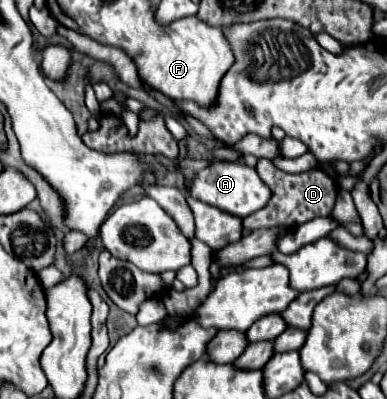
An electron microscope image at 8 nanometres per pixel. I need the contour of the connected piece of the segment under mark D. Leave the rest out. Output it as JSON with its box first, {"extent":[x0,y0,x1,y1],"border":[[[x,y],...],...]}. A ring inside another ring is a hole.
{"extent":[242,160,338,230],"border":[[[258,160],[256,172],[264,180],[264,184],[270,188],[272,198],[262,210],[258,210],[256,214],[242,220],[244,228],[256,230],[256,228],[272,228],[272,226],[280,226],[280,224],[282,226],[292,226],[292,224],[298,226],[312,218],[328,216],[336,202],[336,192],[338,192],[336,182],[320,168],[312,168],[302,174],[286,174],[286,172],[278,170],[270,160]]]}

